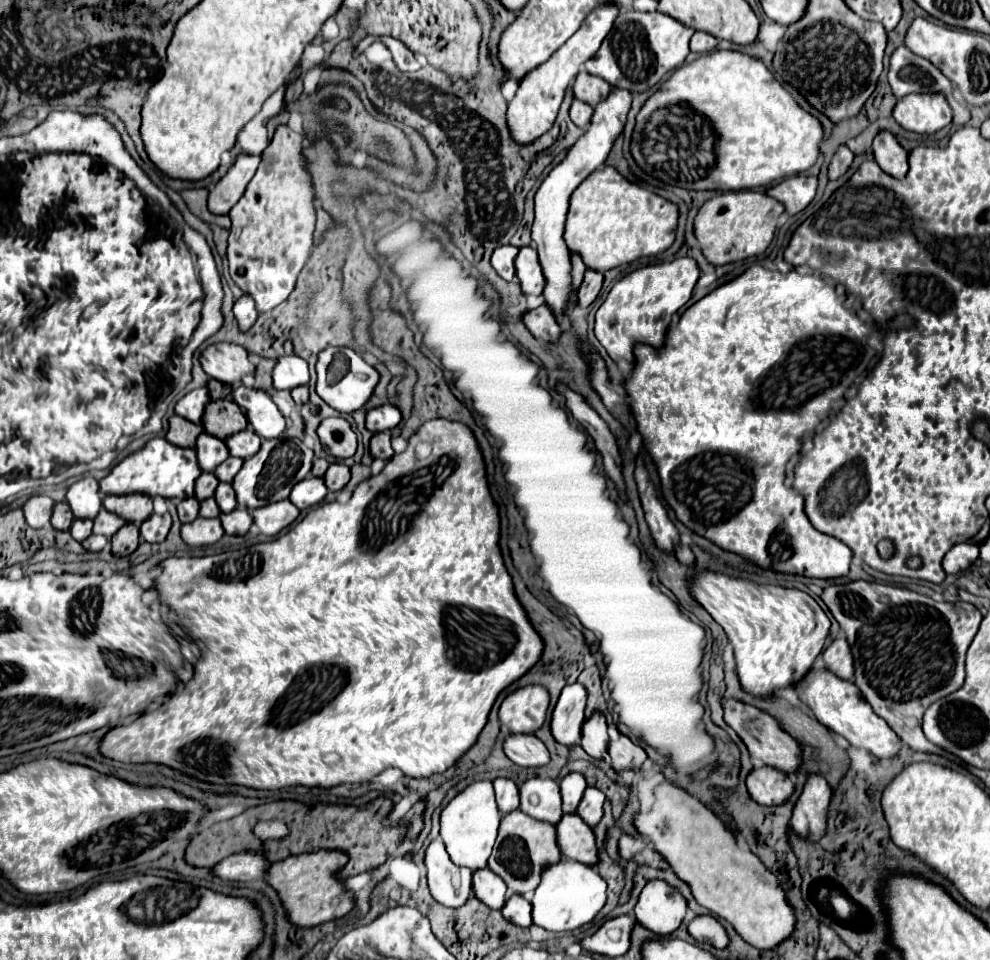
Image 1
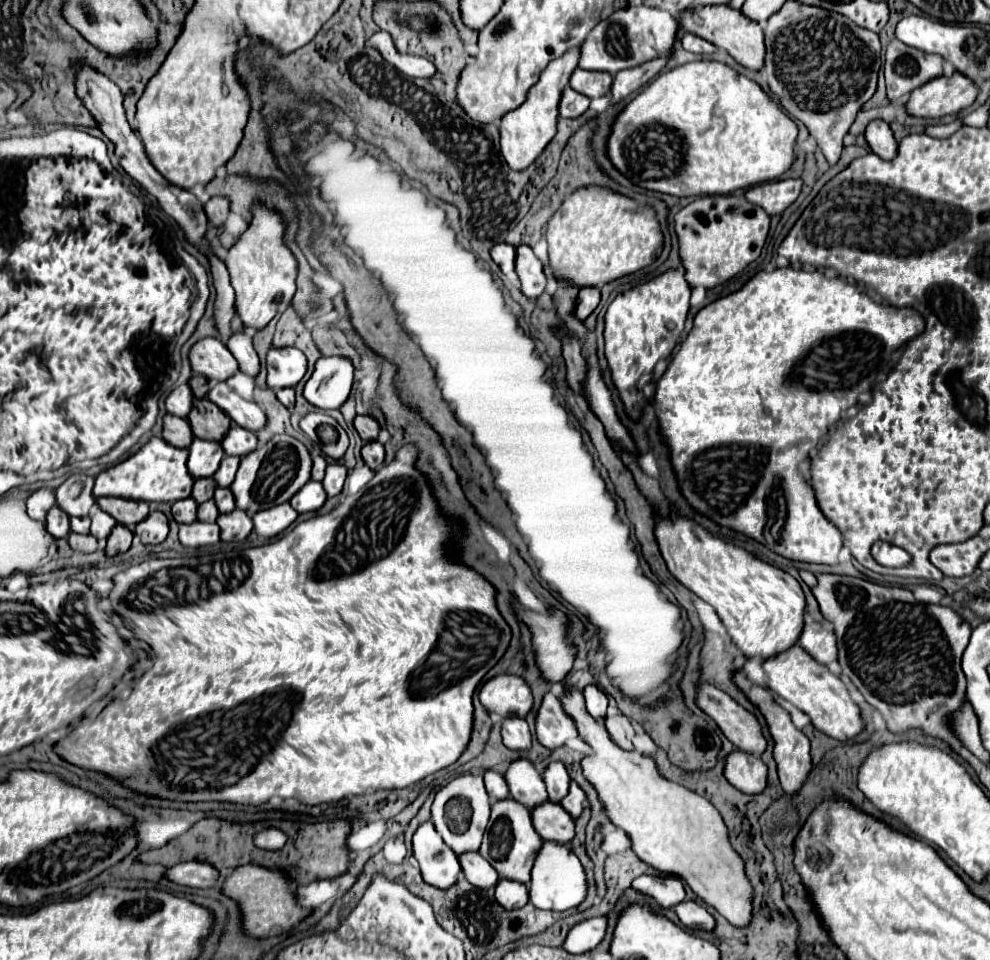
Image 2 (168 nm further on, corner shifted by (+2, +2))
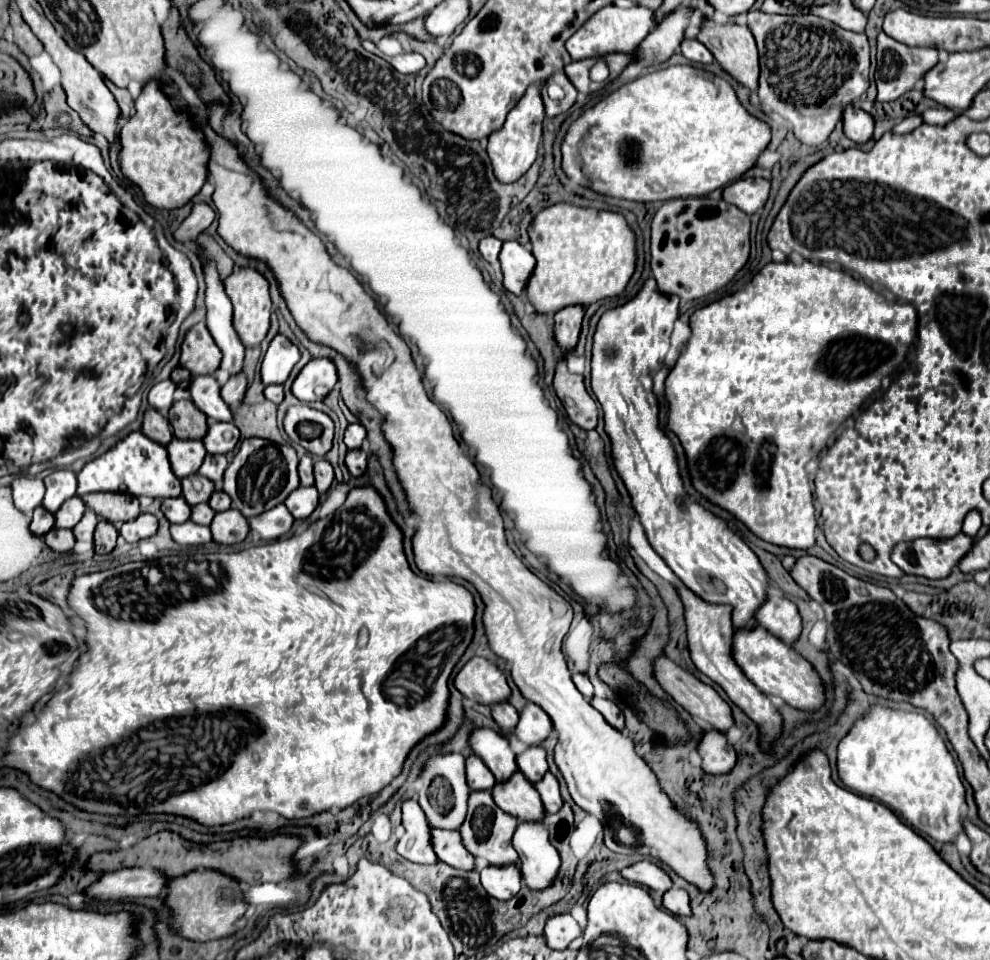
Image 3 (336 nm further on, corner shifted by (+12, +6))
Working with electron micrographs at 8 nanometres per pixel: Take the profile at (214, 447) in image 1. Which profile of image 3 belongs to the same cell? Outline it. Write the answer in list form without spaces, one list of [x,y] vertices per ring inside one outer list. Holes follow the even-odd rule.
[[[174,438],[166,446],[166,450],[168,450],[172,472],[180,480],[196,474],[204,456],[206,456],[206,448],[204,448],[202,440],[178,440],[178,438]]]

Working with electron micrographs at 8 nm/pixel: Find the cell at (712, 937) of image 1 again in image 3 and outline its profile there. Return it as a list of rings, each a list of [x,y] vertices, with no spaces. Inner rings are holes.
[[[670,888],[664,894],[664,908],[672,914],[678,914],[678,916],[690,916],[690,900],[688,900],[686,890]]]

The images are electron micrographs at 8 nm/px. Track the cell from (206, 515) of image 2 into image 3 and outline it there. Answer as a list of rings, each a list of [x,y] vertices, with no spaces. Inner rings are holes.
[[[198,504],[198,506],[192,506],[192,516],[190,516],[190,520],[196,522],[196,524],[202,524],[202,526],[210,526],[214,514],[216,514],[216,512],[214,512],[208,504]]]

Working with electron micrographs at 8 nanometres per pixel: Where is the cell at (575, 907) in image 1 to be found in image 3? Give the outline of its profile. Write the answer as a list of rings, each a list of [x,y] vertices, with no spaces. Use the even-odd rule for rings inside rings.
[[[520,822],[512,844],[520,856],[526,886],[532,890],[550,886],[560,868],[560,856],[548,840],[546,826],[542,822]]]

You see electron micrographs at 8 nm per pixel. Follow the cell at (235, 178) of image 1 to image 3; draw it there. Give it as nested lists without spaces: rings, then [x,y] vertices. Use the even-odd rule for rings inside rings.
[[[194,204],[190,216],[174,230],[174,240],[178,242],[192,242],[196,240],[216,218],[216,212],[208,204]]]

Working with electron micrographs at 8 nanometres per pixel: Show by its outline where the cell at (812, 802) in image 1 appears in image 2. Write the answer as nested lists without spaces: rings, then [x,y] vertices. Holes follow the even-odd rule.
[[[744,670],[736,672],[734,682],[746,692],[746,696],[750,698],[750,702],[754,702],[760,708],[760,712],[764,714],[764,718],[766,718],[766,722],[770,726],[770,734],[772,734],[772,738],[776,742],[774,744],[774,758],[778,762],[778,776],[780,776],[780,784],[782,784],[784,792],[786,794],[798,794],[798,790],[802,790],[802,786],[804,786],[804,782],[806,782],[806,778],[808,778],[808,774],[812,770],[812,758],[810,758],[810,742],[808,742],[808,738],[798,728],[794,728],[794,724],[790,722],[790,714],[772,698],[772,692],[764,690],[762,686],[758,686],[754,682],[750,682],[746,678]]]

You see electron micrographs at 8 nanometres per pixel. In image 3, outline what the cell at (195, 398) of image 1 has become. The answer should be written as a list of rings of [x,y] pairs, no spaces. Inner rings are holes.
[[[162,380],[162,382],[154,384],[152,390],[148,392],[148,404],[166,416],[174,402],[174,398],[172,398],[174,390],[176,390],[176,384],[172,380]]]

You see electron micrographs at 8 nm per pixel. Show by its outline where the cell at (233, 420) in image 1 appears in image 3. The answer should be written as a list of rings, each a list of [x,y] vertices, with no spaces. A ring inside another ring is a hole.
[[[190,400],[174,402],[168,414],[168,420],[172,424],[174,436],[180,440],[188,440],[188,438],[200,440],[208,432],[206,416]]]

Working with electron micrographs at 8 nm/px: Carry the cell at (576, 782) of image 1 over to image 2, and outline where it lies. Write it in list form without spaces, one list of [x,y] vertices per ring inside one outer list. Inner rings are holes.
[[[552,762],[544,772],[544,782],[550,794],[550,802],[560,802],[566,796],[566,790],[570,788],[570,774],[562,762]]]

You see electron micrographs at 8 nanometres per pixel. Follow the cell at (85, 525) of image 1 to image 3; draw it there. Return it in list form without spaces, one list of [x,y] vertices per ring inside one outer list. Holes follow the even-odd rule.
[[[80,496],[70,498],[68,502],[64,502],[64,506],[60,506],[60,510],[54,514],[56,518],[56,528],[74,528],[82,516],[84,516],[84,502]]]

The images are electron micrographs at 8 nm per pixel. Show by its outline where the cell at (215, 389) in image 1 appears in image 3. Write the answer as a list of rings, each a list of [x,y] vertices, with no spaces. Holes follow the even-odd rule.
[[[178,366],[178,368],[174,368],[174,370],[172,370],[170,380],[172,380],[178,388],[188,388],[188,386],[190,386],[190,372],[188,372],[186,368]]]

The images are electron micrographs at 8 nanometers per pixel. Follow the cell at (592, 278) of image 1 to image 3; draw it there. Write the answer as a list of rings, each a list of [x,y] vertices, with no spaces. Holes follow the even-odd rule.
[[[568,306],[566,310],[558,310],[554,314],[554,340],[560,350],[560,358],[566,358],[578,344],[580,328],[582,328],[584,308]]]

